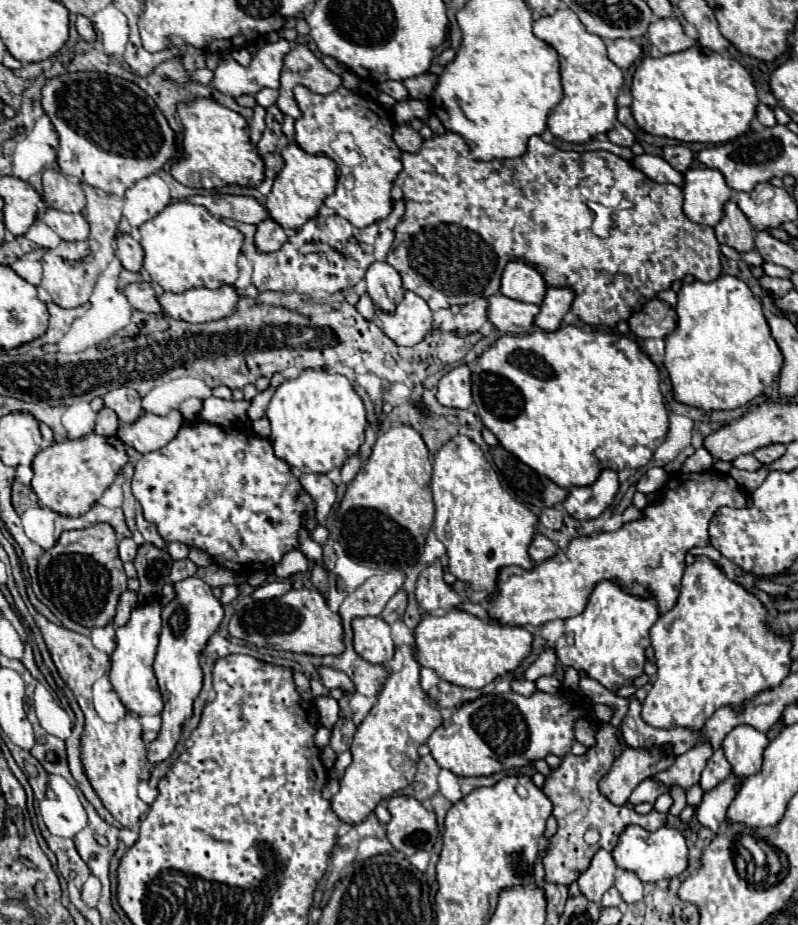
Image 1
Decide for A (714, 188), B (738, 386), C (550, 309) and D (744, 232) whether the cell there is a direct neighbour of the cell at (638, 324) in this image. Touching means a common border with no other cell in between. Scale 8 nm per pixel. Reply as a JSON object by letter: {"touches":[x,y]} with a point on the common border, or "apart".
{"A":"apart","B":{"touches":[675,324]},"C":"apart","D":"apart"}

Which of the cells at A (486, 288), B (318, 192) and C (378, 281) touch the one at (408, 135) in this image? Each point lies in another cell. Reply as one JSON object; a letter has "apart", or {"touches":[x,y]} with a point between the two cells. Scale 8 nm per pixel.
{"A":{"touches":[414,153]},"B":"apart","C":"apart"}

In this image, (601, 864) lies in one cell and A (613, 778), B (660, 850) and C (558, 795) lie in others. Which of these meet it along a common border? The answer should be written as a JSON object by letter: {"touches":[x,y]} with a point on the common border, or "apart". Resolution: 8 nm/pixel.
{"A":"apart","B":{"touches":[613,859]},"C":{"touches":[591,861]}}

